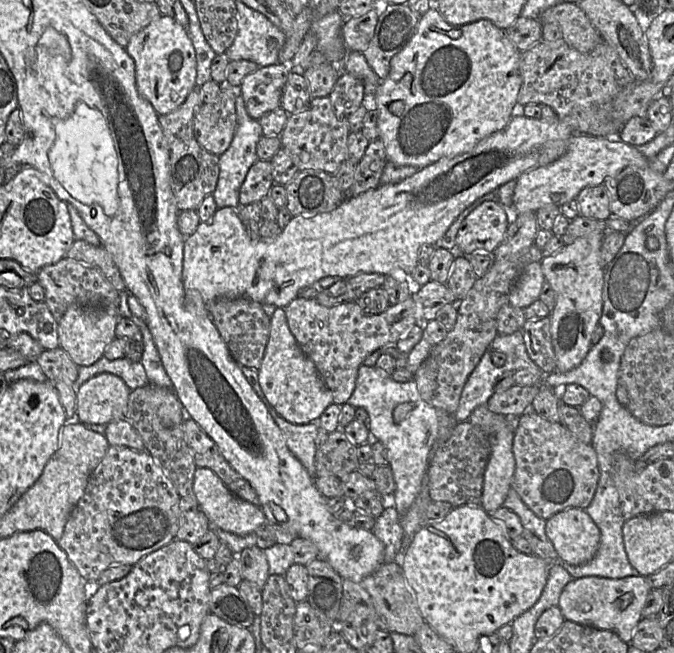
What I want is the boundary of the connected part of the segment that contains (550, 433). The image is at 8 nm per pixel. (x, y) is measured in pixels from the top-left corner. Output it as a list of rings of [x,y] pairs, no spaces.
[[[528,410],[516,418],[512,448],[516,464],[511,488],[538,517],[547,520],[568,508],[585,510],[591,503],[599,479],[592,444],[579,441],[560,422],[551,422]]]

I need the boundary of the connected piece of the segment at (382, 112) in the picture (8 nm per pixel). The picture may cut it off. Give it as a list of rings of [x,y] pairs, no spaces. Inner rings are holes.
[[[433,6],[420,19],[416,33],[412,36],[404,48],[392,57],[390,71],[386,79],[382,80],[375,92],[374,99],[378,114],[378,138],[383,142],[387,159],[397,166],[415,166],[423,168],[441,159],[453,158],[474,149],[474,147],[493,133],[502,130],[510,121],[512,116],[520,112],[518,107],[518,95],[522,86],[522,79],[519,72],[519,60],[521,51],[509,40],[505,30],[496,27],[487,19],[478,20],[461,27],[454,27],[449,24],[441,15],[439,10]],[[460,30],[462,36],[452,39],[446,35],[446,31]]]

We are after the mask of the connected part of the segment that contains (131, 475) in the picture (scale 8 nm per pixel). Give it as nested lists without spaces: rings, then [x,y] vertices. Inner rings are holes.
[[[109,445],[106,455],[92,472],[83,496],[72,510],[58,544],[81,576],[88,583],[97,583],[102,572],[110,566],[133,566],[176,539],[180,501],[175,485],[149,452]]]

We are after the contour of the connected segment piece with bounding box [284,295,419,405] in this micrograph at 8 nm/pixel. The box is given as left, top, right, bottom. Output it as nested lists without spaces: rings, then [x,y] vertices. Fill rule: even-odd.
[[[412,295],[401,303],[390,305],[383,313],[367,315],[357,301],[347,301],[332,307],[319,304],[316,299],[294,298],[285,308],[287,323],[302,351],[309,357],[327,388],[333,395],[334,403],[343,405],[354,392],[359,367],[371,353],[376,350],[396,345],[397,341],[419,323],[416,317],[416,305]]]

